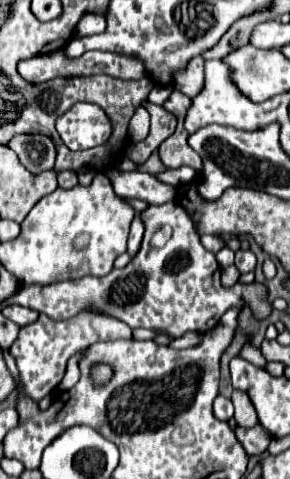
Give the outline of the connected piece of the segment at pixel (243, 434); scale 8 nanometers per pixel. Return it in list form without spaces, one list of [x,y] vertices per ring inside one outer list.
[[[230,419],[228,425],[236,433],[240,445],[244,445],[244,451],[248,453],[248,457],[254,457],[254,455],[264,453],[268,449],[268,443],[272,441],[272,437],[266,433],[266,429],[262,429],[262,425],[256,425],[252,429],[242,429],[242,427],[236,425],[234,419]]]

